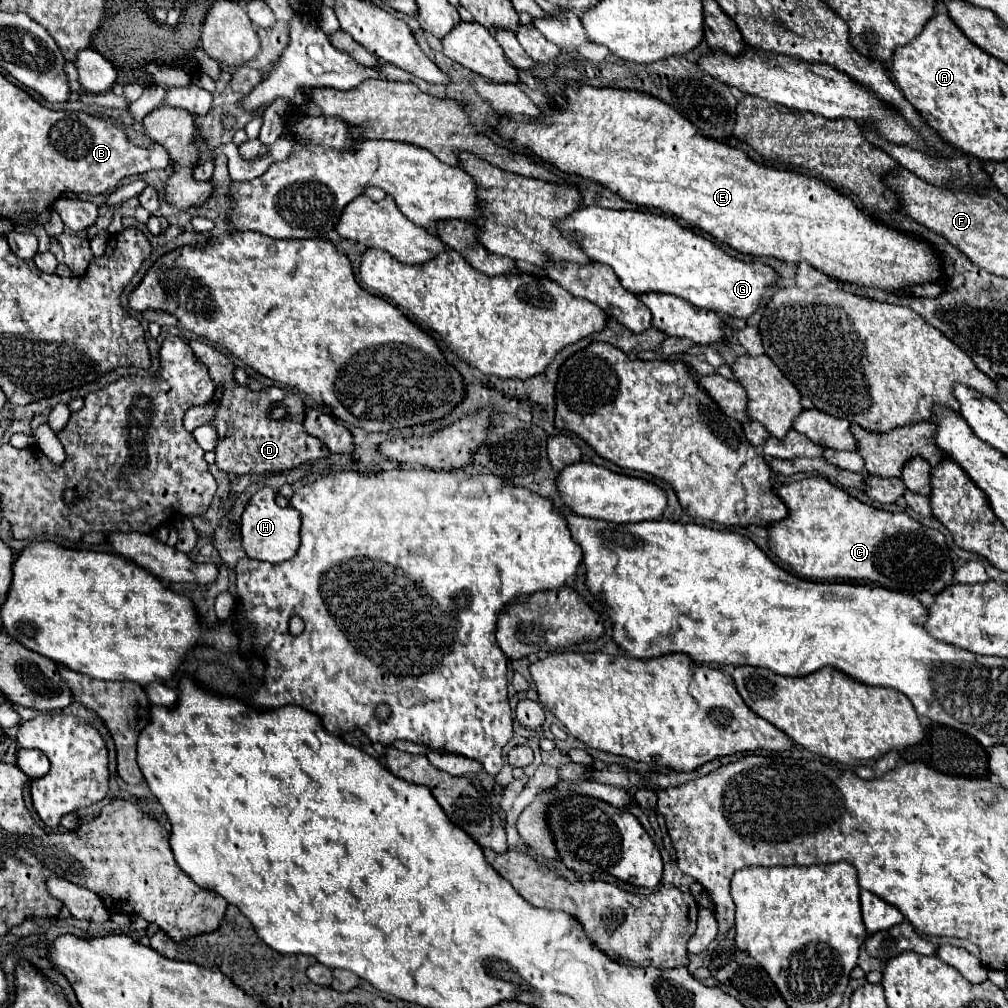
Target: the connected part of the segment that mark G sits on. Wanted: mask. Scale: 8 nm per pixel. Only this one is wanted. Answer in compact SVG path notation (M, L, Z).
M583 205L561 221L561 231L577 241L583 251L617 273L621 285L635 293L667 293L695 307L705 307L729 317L751 317L763 297L777 289L777 271L763 263L743 263L709 239L681 227L675 219L649 211L615 211Z

